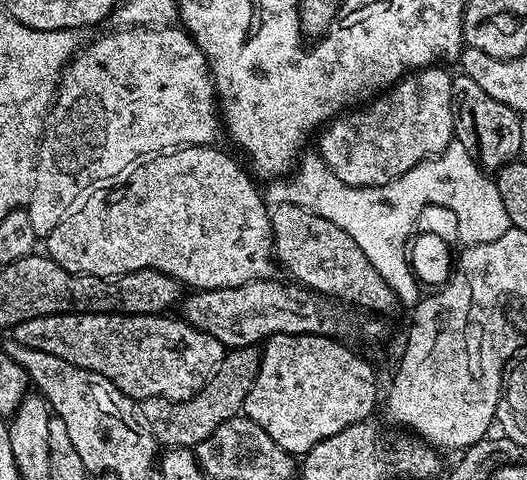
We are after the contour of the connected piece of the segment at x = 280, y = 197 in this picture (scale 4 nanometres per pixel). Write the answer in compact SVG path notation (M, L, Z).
M453 139L443 151L428 161L423 161L406 171L398 179L385 185L374 187L354 187L342 183L334 171L320 157L319 152L305 152L299 158L291 175L283 179L272 179L267 182L268 190L263 190L262 196L269 206L297 205L314 215L322 215L322 219L330 219L358 247L362 247L362 255L374 263L374 271L382 275L384 285L392 288L392 293L407 307L415 306L421 300L422 292L418 286L418 278L408 276L408 269L400 258L400 243L404 241L403 235L409 230L408 221L426 203L437 199L447 200L447 192L443 189L457 189L464 193L467 189L476 192L472 201L472 213L480 217L479 243L494 243L495 237L506 235L508 230L508 216L506 207L500 205L500 196L495 187L490 188L490 177L485 170L476 163L475 157L469 155L466 147L462 147L459 139Z

